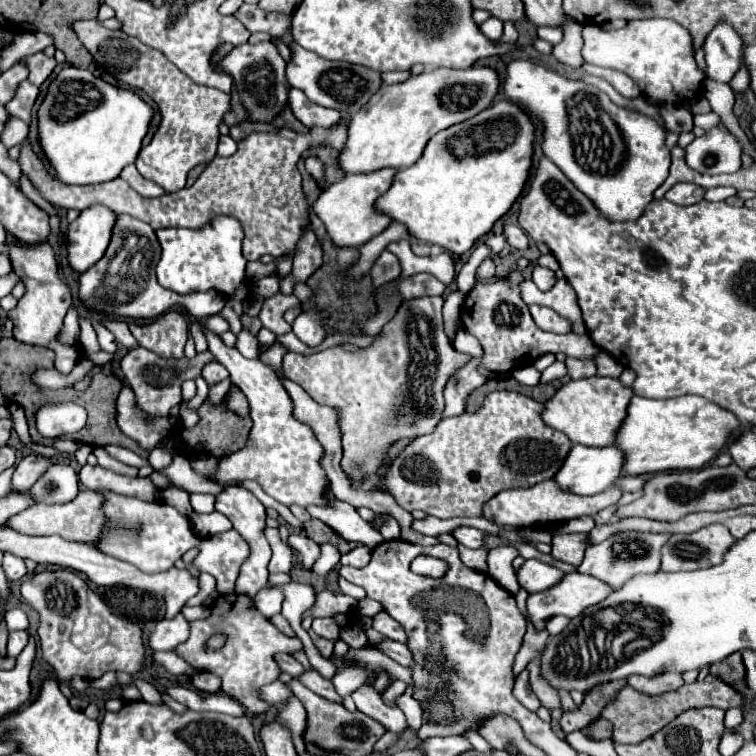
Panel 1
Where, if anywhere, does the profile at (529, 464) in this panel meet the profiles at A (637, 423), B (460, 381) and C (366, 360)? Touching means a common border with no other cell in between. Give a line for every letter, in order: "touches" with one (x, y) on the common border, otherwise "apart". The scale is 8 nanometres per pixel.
A: apart
B: touches (454, 415)
C: touches (431, 432)

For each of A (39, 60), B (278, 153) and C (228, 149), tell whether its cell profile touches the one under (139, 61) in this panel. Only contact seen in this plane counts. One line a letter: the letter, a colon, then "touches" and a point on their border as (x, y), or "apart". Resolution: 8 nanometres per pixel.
A: apart
B: touches (175, 190)
C: touches (217, 145)

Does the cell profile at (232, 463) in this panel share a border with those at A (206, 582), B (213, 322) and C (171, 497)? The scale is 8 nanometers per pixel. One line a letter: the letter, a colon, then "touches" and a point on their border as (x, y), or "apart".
A: apart
B: touches (211, 329)
C: apart

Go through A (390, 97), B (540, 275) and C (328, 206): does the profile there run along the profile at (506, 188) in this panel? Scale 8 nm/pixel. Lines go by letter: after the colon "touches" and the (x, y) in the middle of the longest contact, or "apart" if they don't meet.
A: touches (444, 129)
B: apart
C: touches (381, 195)

